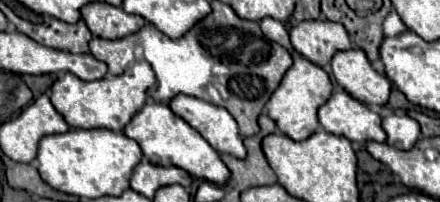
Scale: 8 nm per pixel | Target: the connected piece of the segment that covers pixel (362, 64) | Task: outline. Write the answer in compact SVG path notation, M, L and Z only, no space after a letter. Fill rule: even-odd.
M360 48L336 52L332 62L332 74L336 82L356 100L370 106L384 106L390 94L390 82L384 74L378 74Z

